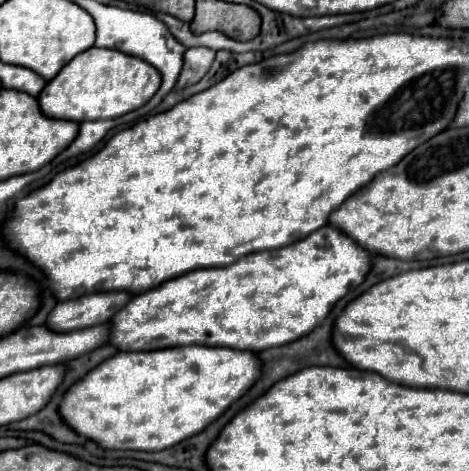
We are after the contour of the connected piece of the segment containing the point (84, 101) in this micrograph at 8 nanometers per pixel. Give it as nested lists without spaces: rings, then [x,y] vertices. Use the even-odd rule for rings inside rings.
[[[90,47],[66,63],[60,73],[46,83],[40,91],[40,111],[46,117],[70,119],[76,123],[94,119],[114,119],[126,115],[150,101],[150,97],[160,87],[160,73],[132,55],[118,53],[116,49]]]

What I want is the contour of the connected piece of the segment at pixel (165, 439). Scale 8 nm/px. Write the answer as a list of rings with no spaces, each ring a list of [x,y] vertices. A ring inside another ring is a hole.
[[[170,347],[158,351],[116,353],[90,369],[60,399],[58,415],[78,435],[94,441],[102,449],[134,449],[162,451],[182,439],[200,433],[216,417],[220,417],[234,401],[238,401],[260,377],[260,361],[252,351],[236,351],[228,347]]]

